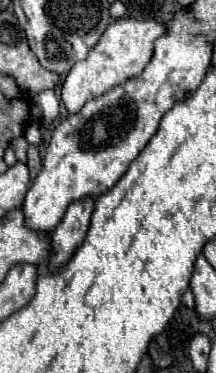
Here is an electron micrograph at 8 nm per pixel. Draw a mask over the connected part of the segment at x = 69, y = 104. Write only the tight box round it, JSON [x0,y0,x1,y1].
[61,19,165,113]

